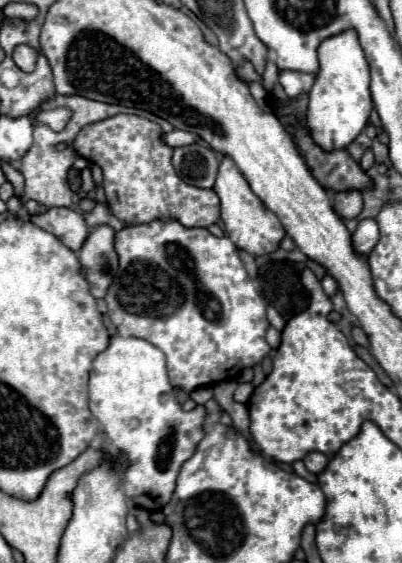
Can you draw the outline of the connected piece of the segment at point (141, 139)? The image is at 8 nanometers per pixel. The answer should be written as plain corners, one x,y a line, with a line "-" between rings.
115,114
101,122
87,124
73,140
77,156
89,158
89,162
103,170
103,190
109,210
125,224
145,224
155,218
179,220
183,226
207,228
219,222
219,198
215,190
201,190
181,182
173,170
173,148
163,144
163,132
159,124
135,116

